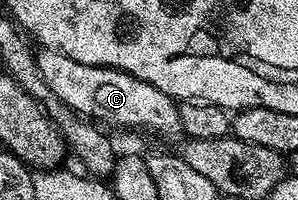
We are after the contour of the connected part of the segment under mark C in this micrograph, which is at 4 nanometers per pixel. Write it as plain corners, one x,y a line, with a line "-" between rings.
41,48
36,53
36,63
38,71
42,71
42,79
46,79
46,87
50,87
50,91
54,91
54,95
58,95
62,103
66,103
80,116
89,118
104,127
117,125
120,129
145,129
146,132
157,133
160,137
181,136
177,102
170,95
158,91
158,87
142,79
134,79
120,69
111,69
105,65
78,63
78,59
70,59
70,55
60,53
57,49

